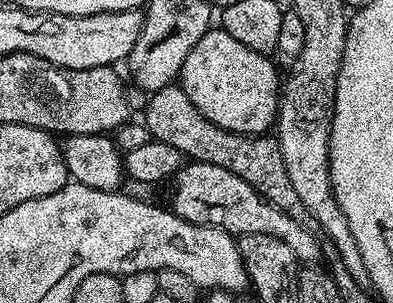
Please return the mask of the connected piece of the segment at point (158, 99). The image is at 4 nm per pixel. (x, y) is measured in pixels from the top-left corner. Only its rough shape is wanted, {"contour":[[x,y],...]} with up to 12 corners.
{"contour":[[178,83],[150,93],[153,140],[245,178],[320,231],[289,182],[274,135],[209,122]]}

